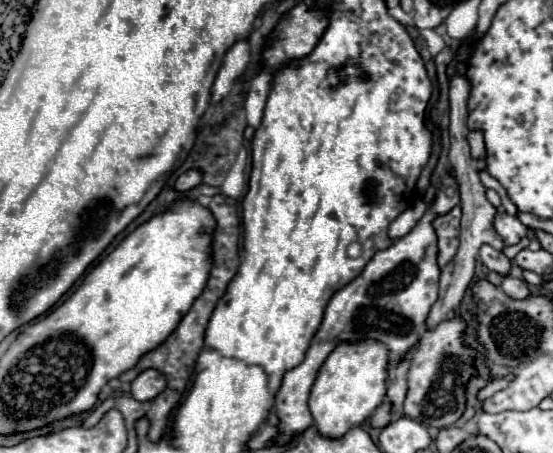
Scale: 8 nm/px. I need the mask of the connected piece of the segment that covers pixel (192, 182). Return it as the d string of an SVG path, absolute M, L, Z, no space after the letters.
M188 170L188 172L178 176L178 180L174 184L174 190L184 194L184 192L190 192L192 188L196 188L200 182L202 182L202 174L198 170Z

